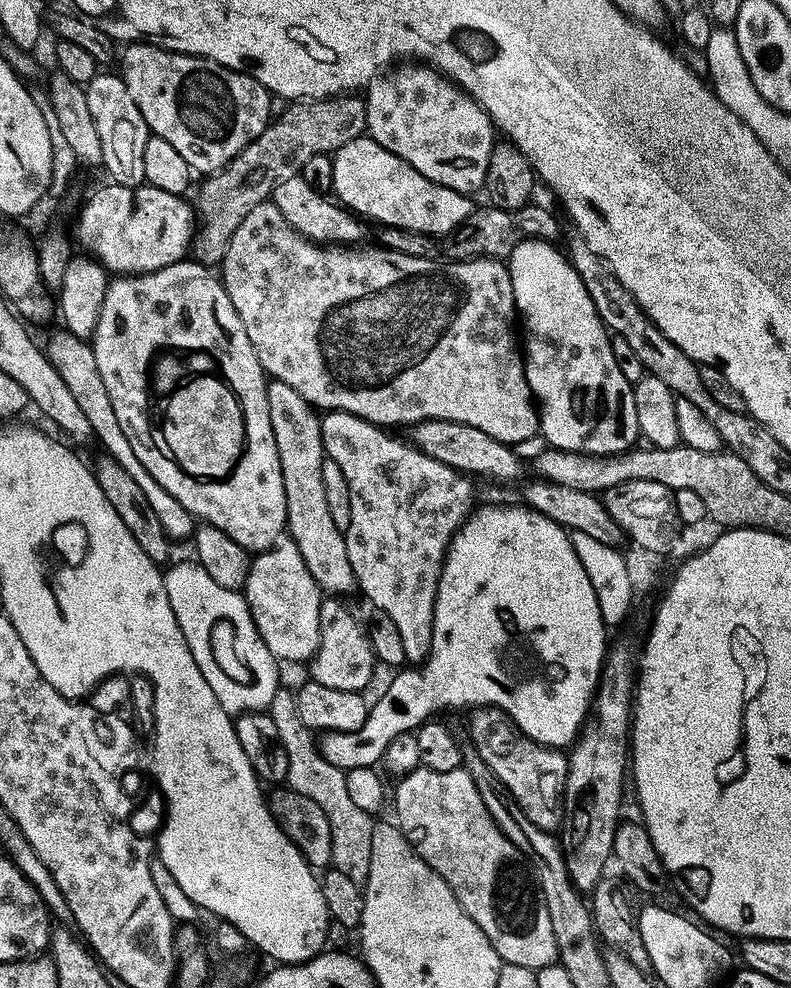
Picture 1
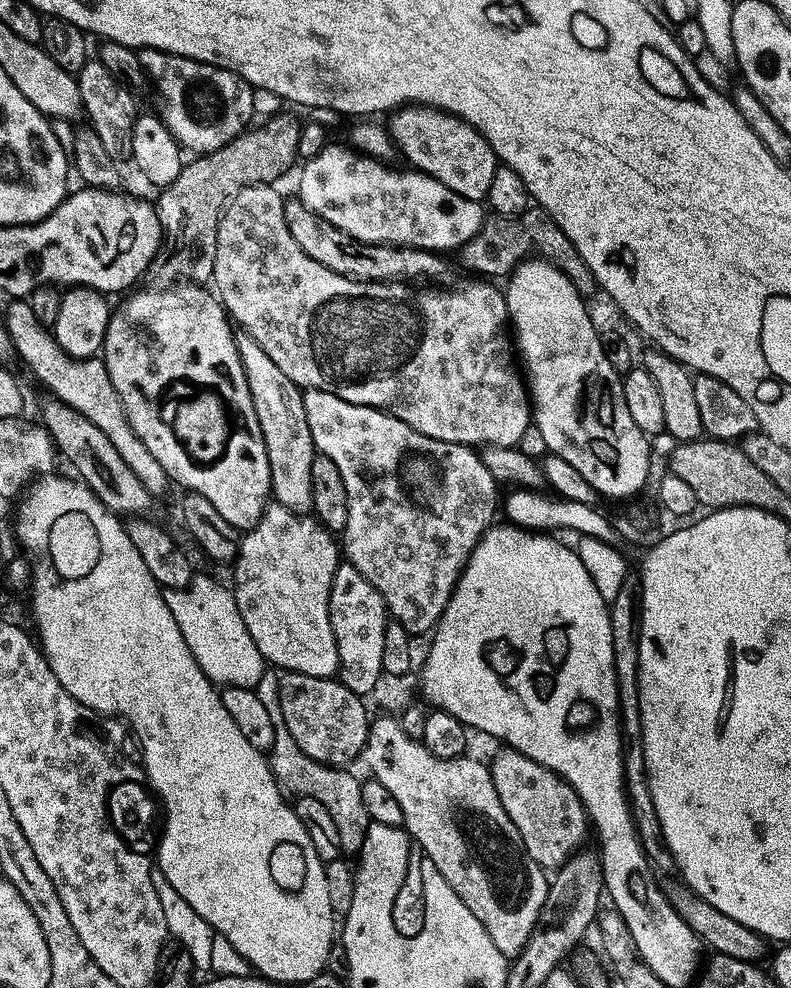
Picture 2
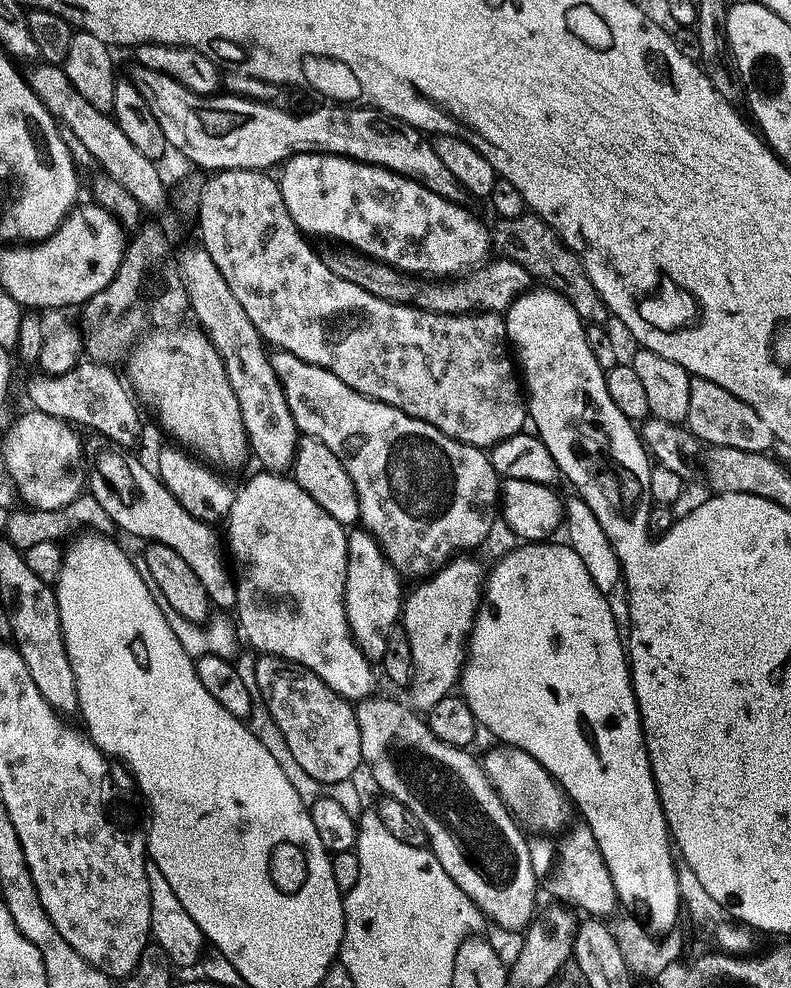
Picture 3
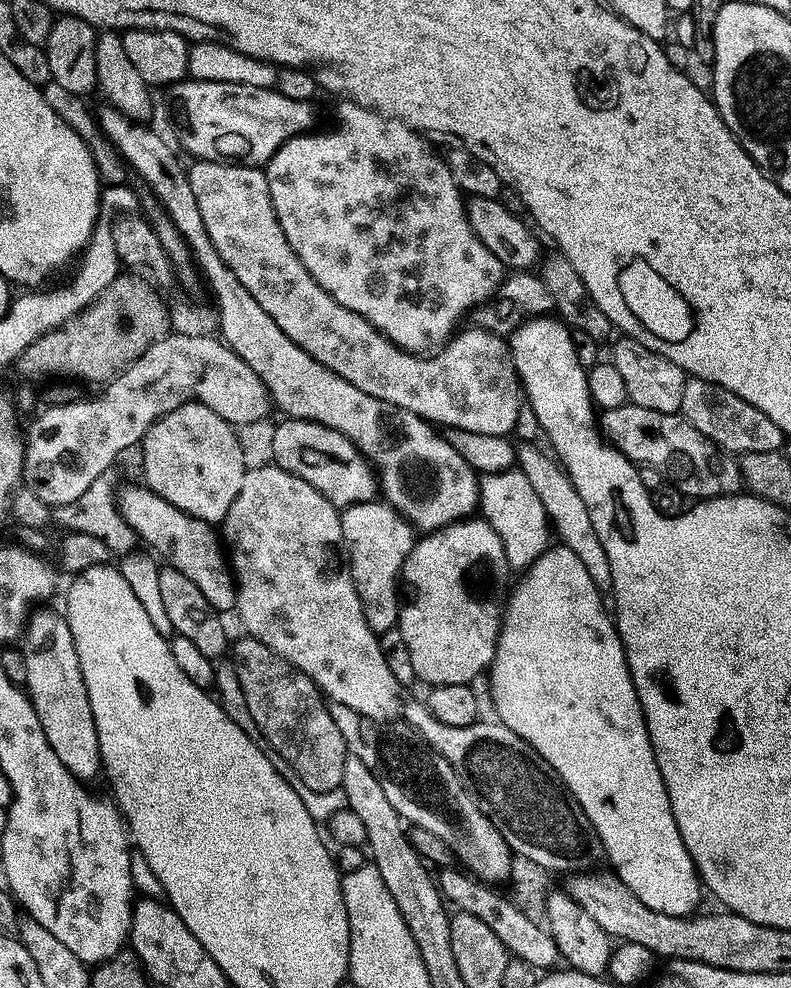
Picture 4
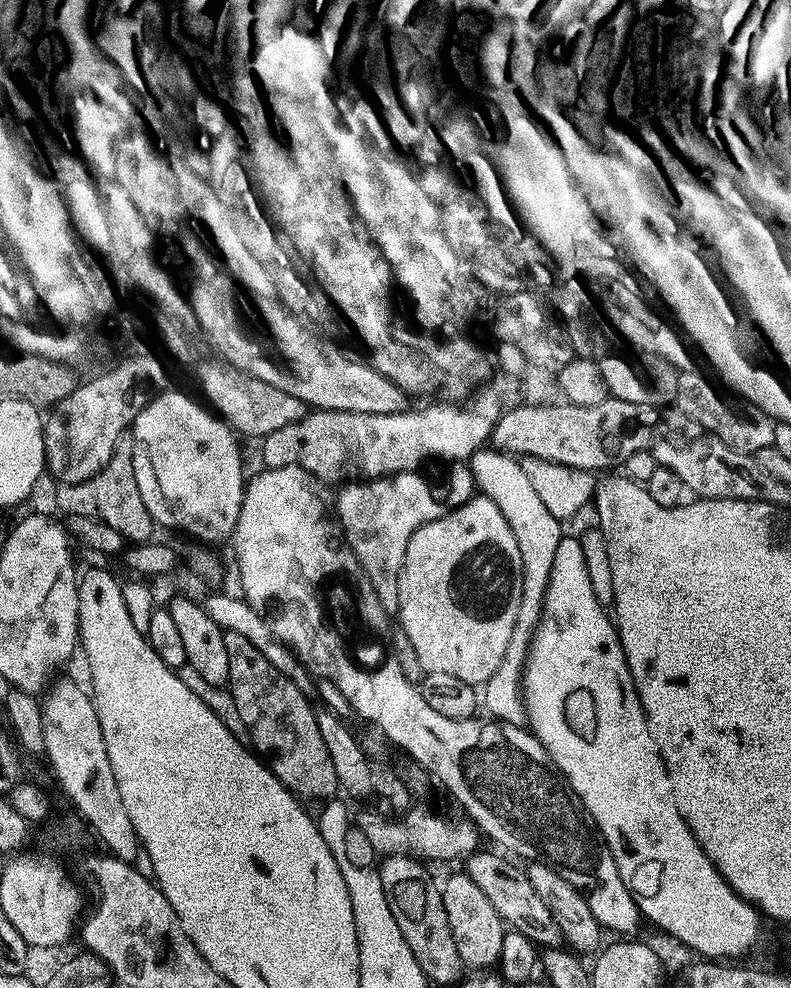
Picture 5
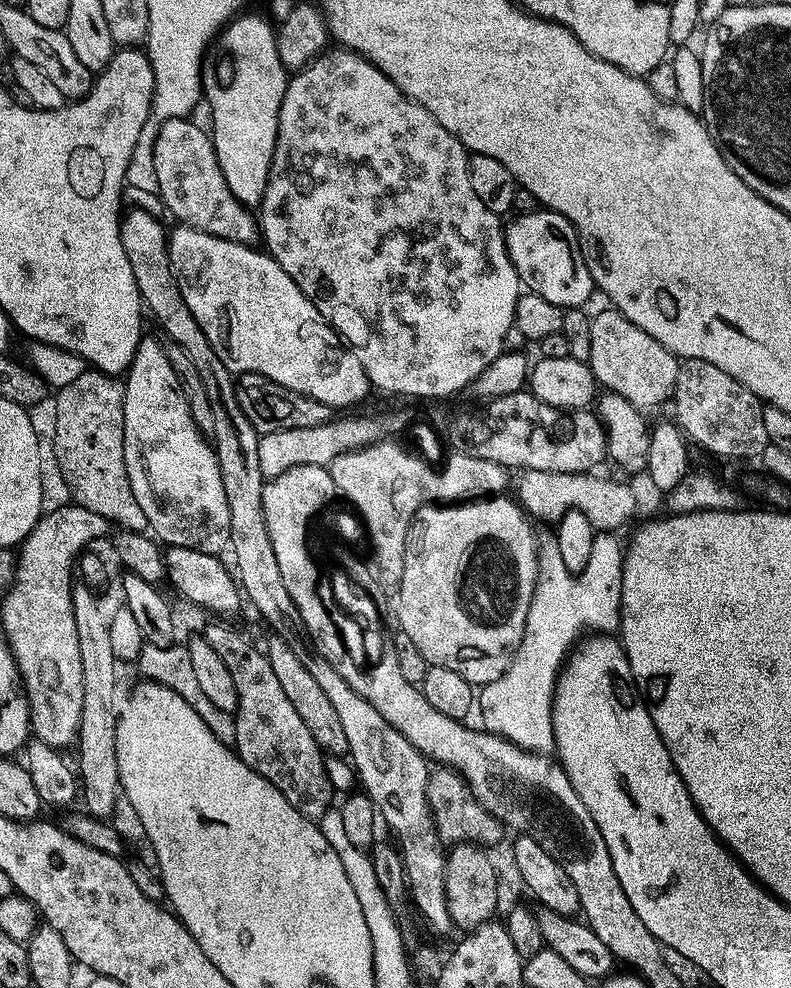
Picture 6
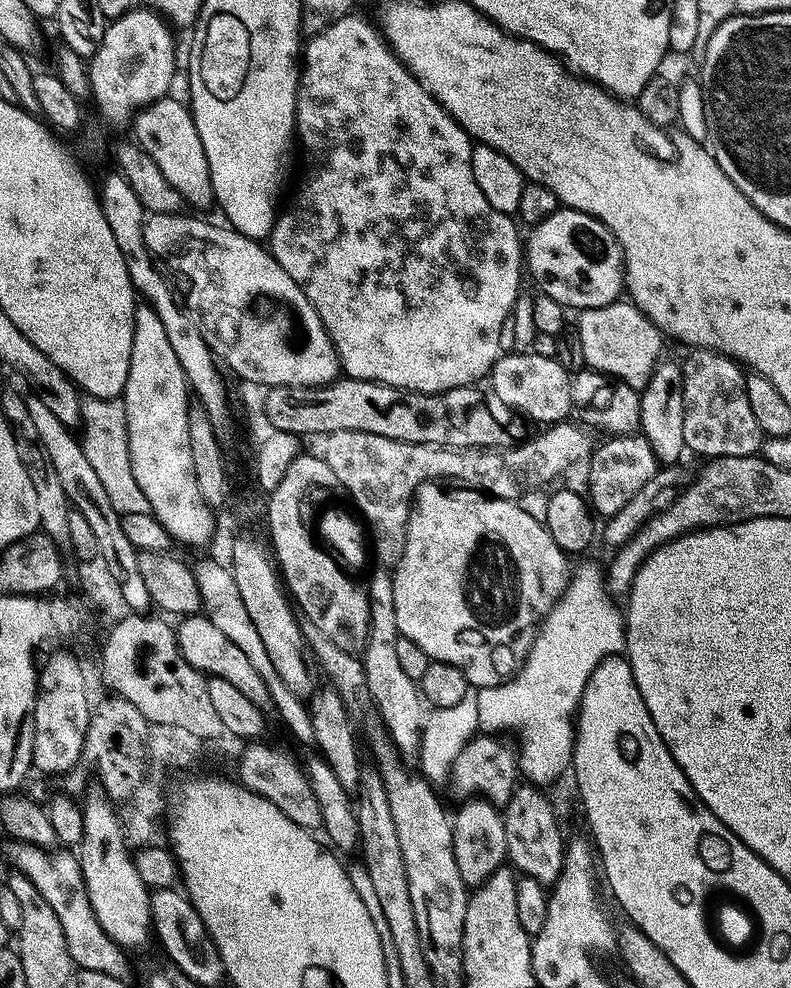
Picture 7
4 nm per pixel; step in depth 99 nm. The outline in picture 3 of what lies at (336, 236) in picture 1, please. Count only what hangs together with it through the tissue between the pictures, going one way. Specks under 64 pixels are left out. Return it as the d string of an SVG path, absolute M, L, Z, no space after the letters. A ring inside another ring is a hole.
M351 250L341 253L341 256L329 255L326 260L328 269L338 274L338 278L346 278L346 282L354 282L354 286L362 286L362 290L389 300L391 304L407 304L424 312L437 312L439 316L470 316L481 312L507 314L514 302L525 296L534 284L534 279L526 269L505 258L493 259L459 278L448 278L443 282L417 282L388 264L365 259Z

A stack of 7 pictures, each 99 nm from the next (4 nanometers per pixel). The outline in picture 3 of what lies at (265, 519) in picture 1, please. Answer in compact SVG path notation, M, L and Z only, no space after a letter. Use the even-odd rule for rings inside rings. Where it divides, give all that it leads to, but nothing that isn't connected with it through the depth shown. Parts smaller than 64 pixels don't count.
M180 326L155 329L141 339L126 361L127 379L135 395L156 411L157 422L176 439L173 441L177 445L203 457L209 465L240 468L250 460L250 449L226 366L199 327L176 327Z

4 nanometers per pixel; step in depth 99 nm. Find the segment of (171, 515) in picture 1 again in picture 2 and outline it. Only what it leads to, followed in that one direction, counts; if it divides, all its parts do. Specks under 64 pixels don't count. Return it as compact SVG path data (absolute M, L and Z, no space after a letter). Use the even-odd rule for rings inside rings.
M16 298L11 301L8 308L8 317L3 317L2 323L8 328L8 337L12 343L13 353L17 357L24 359L26 367L32 371L32 376L48 391L55 399L62 401L66 406L78 410L82 418L90 418L110 442L114 442L114 450L126 458L126 466L138 474L138 482L146 486L148 493L153 498L160 498L174 488L172 479L162 470L162 465L150 450L134 434L130 422L126 418L126 410L122 406L122 398L118 390L114 390L114 382L110 382L110 374L106 370L103 359L93 358L88 360L75 360L70 354L62 350L53 333L34 315L34 310L30 310L27 299Z

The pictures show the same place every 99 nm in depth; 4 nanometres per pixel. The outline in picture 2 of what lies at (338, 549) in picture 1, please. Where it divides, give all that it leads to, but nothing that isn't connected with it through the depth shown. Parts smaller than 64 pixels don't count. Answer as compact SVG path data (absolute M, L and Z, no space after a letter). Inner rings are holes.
M247 334L237 335L238 354L246 370L246 382L250 386L250 398L254 398L254 411L258 414L258 426L262 426L262 438L266 438L266 454L270 454L272 494L281 508L308 516L315 509L314 462L318 455L314 446L314 434L310 434L310 422L306 418L304 392L282 369L274 366L270 354Z

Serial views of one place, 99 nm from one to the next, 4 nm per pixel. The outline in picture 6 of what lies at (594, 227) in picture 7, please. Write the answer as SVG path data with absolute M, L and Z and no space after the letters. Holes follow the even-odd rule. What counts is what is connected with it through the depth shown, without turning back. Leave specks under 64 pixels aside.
M547 210L517 215L515 219L512 225L507 225L504 237L521 285L533 297L544 299L553 309L583 309L583 304L590 303L598 289L589 261L584 261L584 252L580 249L582 237L576 227L562 214Z

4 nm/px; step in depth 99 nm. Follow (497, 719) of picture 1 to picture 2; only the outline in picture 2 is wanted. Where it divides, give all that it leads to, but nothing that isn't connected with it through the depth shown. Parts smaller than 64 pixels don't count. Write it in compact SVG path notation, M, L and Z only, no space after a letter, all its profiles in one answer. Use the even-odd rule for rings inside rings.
M505 747L500 751L504 752L497 754L496 761L491 761L490 767L494 786L498 790L498 798L506 810L506 814L510 814L510 822L514 822L514 826L518 826L518 834L522 834L530 858L534 858L534 862L538 862L540 868L545 870L563 868L573 856L585 847L584 839L588 836L588 830L590 834L590 821L587 812L584 811L584 804L578 798L576 791L561 776L554 774L546 766L526 758L510 747Z

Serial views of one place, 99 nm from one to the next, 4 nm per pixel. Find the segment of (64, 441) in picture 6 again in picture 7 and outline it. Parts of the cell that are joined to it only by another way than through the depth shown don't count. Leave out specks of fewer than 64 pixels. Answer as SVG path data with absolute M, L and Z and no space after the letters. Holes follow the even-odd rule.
M89 399L84 404L82 428L85 436L82 438L84 453L90 466L94 466L94 474L98 474L114 509L122 517L128 514L151 513L150 502L146 494L142 494L142 486L138 486L138 478L134 478L130 438L128 437L128 419L123 403L115 400Z

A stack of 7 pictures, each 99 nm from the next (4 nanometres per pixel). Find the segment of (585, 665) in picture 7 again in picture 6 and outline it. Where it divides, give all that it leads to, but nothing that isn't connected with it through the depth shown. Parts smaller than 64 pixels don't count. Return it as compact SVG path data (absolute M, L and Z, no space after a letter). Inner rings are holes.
M597 533L594 538L594 550L590 553L590 562L586 570L577 576L566 566L562 557L559 537L546 535L539 539L539 580L536 583L534 601L530 606L523 642L517 650L510 669L497 682L485 685L478 696L479 715L482 714L485 731L508 739L527 752L540 755L553 755L556 752L556 735L553 726L553 702L556 684L568 657L585 634L614 634L620 629L623 620L622 582L624 581L623 543L613 533Z

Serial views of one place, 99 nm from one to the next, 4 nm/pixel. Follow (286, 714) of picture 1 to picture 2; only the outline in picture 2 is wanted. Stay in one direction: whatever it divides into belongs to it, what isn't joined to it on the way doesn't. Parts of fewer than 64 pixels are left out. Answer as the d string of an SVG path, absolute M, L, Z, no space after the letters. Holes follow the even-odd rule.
M265 671L258 689L262 703L266 706L271 721L274 722L276 737L270 753L270 763L272 772L276 775L276 783L284 789L285 793L291 794L293 797L314 798L317 802L322 802L322 806L326 806L326 810L330 810L334 822L338 825L338 834L342 837L342 853L350 854L352 852L352 854L358 854L364 848L368 827L373 823L363 801L361 781L356 781L348 773L351 771L344 768L330 768L328 765L314 762L314 758L302 754L298 742L294 742L290 729L286 727L286 718L282 714L280 677L281 673L279 671Z

